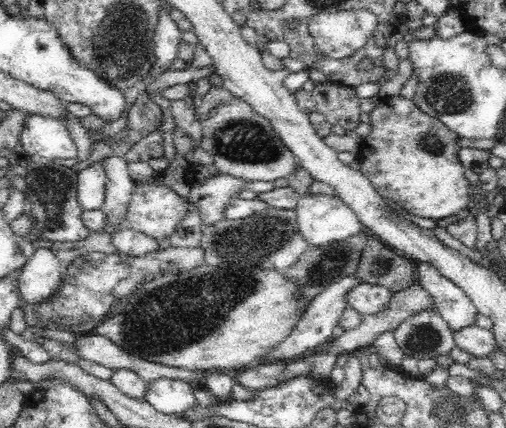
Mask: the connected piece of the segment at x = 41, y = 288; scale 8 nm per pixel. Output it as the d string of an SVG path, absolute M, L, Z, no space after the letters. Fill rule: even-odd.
M36 245L21 270L16 280L18 292L30 304L46 302L61 287L61 262L51 249Z

